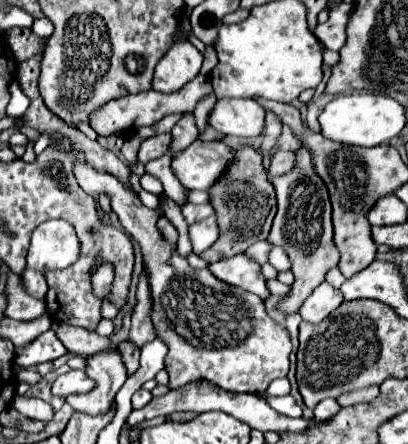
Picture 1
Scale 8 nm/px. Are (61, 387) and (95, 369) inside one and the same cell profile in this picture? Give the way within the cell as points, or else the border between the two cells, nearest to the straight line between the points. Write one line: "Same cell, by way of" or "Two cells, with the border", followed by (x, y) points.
Two cells, with the border (64, 399), (66, 399), (66, 397), (70, 395), (90, 392), (95, 387), (95, 383), (85, 374), (84, 370)

